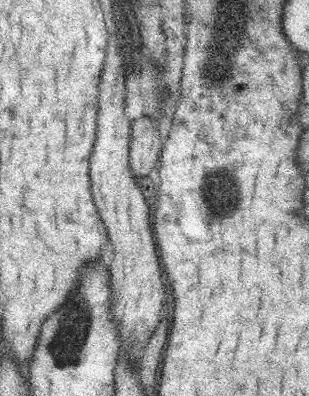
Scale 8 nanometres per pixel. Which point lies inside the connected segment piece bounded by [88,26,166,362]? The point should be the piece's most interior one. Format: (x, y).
(136, 301)

